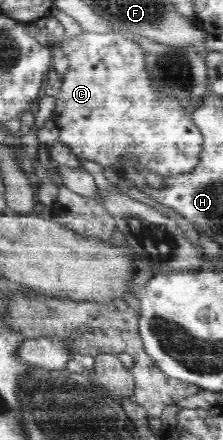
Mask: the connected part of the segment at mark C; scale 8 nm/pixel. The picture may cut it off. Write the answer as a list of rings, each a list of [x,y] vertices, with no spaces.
[[[80,32],[76,38],[53,42],[68,57],[70,68],[62,78],[60,92],[52,120],[59,130],[60,142],[70,147],[79,158],[92,160],[103,168],[118,167],[117,160],[127,160],[135,171],[133,160],[163,177],[192,172],[200,160],[203,136],[192,122],[191,109],[180,106],[180,101],[158,94],[152,87],[146,61],[139,44],[121,34],[92,34]]]

